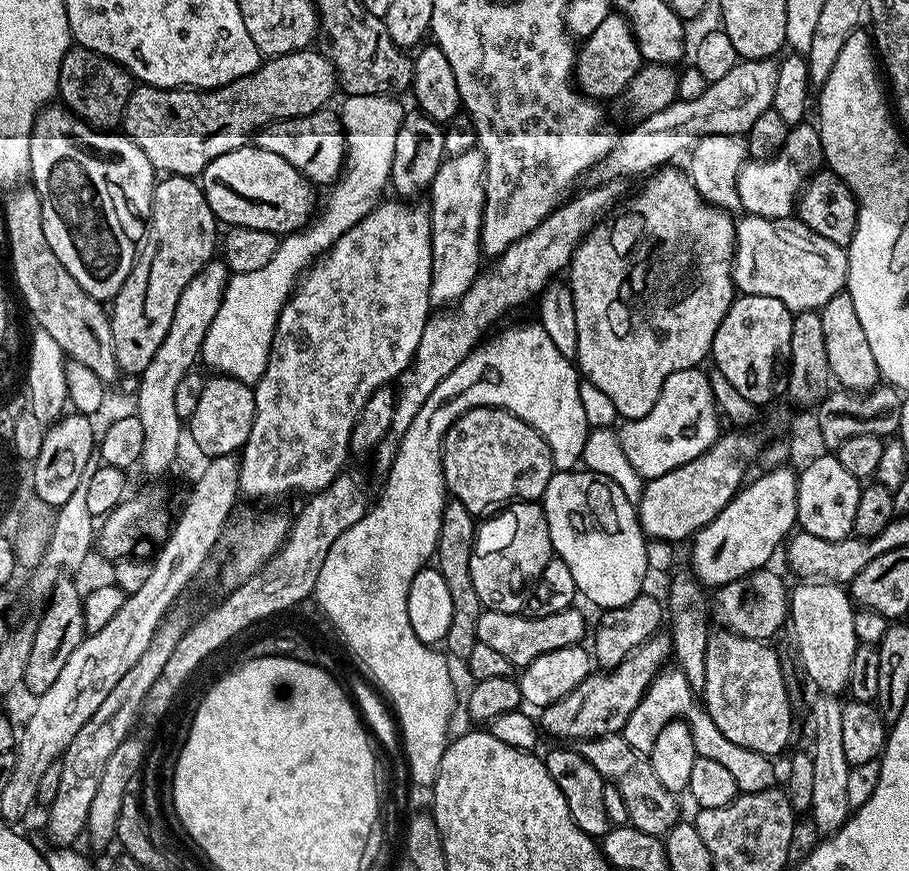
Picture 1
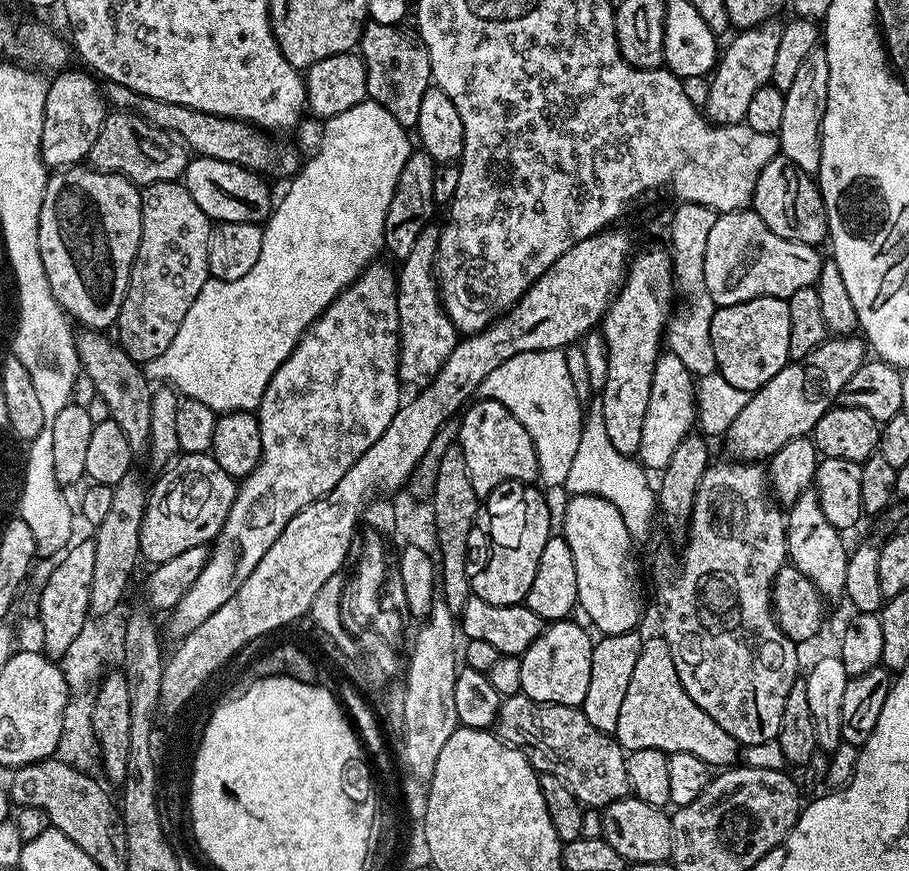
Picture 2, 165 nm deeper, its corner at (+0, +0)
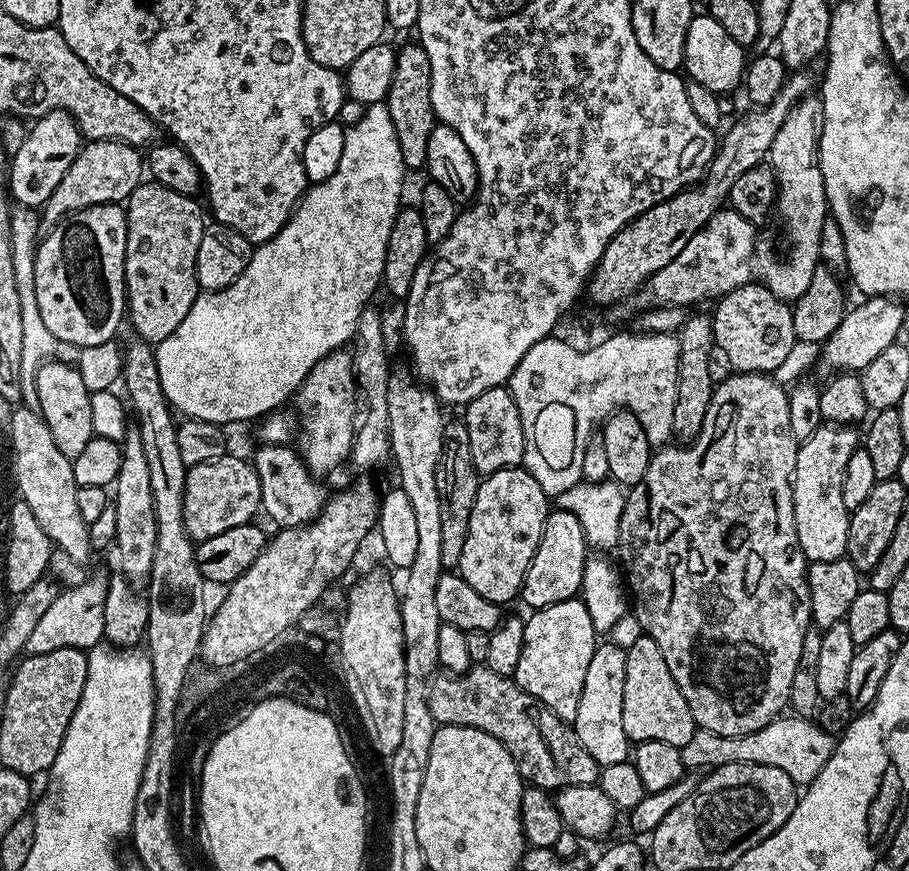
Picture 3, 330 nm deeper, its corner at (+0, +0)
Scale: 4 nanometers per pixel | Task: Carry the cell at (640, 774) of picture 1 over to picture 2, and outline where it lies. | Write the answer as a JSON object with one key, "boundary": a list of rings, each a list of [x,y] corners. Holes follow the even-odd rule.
{"boundary":[[[527,694],[505,696],[497,710],[494,731],[505,744],[517,748],[532,763],[537,773],[558,777],[567,788],[576,795],[581,805],[597,804],[603,806],[629,795],[626,752],[607,732],[600,732],[584,717],[580,708],[571,708],[561,704],[540,704]]]}

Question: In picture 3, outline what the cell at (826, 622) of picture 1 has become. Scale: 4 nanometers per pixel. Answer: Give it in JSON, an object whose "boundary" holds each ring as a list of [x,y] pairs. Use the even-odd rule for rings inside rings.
{"boundary":[[[821,426],[797,447],[796,469],[792,479],[794,526],[798,530],[798,542],[804,551],[804,559],[809,562],[813,560],[834,562],[848,551],[846,538],[850,530],[848,521],[850,509],[846,506],[846,502],[842,502],[842,478],[846,478],[846,462],[850,462],[850,454],[854,454],[854,450],[858,447],[856,431],[857,429],[852,426]]]}

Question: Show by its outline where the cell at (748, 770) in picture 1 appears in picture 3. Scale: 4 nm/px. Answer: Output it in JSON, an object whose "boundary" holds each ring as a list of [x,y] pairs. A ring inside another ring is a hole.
{"boundary":[[[640,635],[634,646],[626,649],[626,690],[622,690],[622,727],[632,742],[670,742],[670,746],[681,748],[694,738],[697,727],[690,714],[690,706],[686,706],[686,698],[682,698],[682,690],[678,690],[678,682],[674,682],[674,674],[670,674],[670,666],[666,666],[666,658],[662,658],[662,650],[658,650],[658,642],[654,638]]]}

